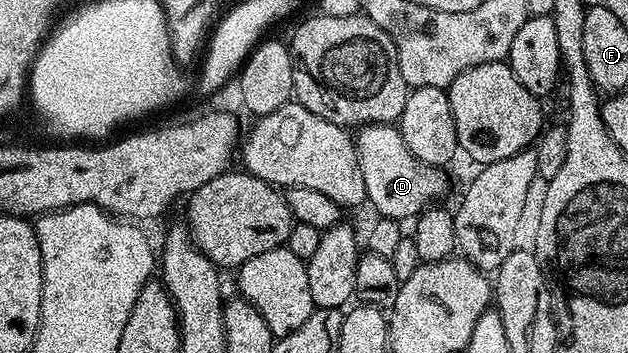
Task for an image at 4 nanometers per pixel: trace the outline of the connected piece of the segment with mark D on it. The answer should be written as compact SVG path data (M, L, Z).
M363 124L354 136L354 148L358 151L360 174L364 174L364 190L369 207L378 211L379 217L409 221L431 207L446 192L446 176L442 168L420 162L404 146L404 138L394 124Z

